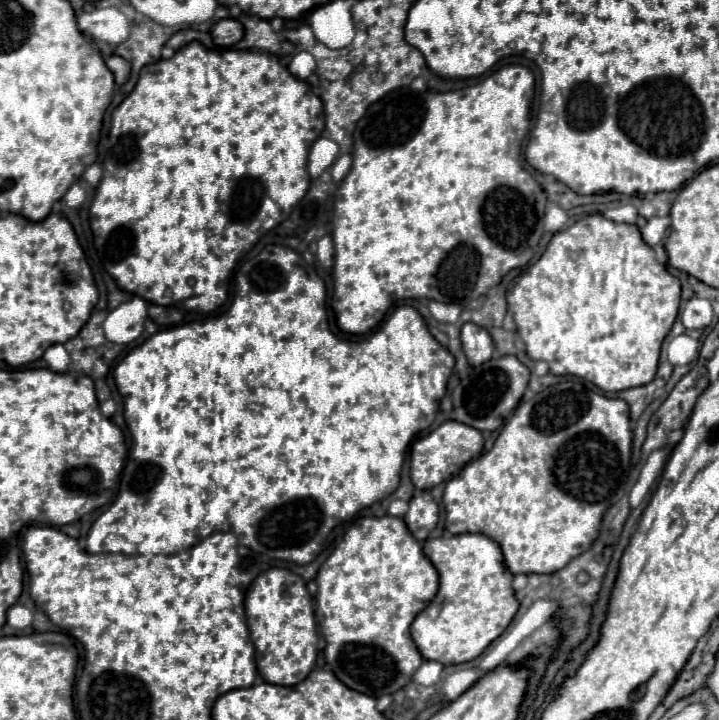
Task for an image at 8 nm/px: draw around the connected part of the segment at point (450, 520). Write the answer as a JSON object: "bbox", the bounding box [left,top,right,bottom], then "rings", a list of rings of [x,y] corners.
{"bbox":[444,380,630,574],"rings":[[[564,380],[522,402],[504,424],[492,450],[472,460],[444,490],[446,530],[450,534],[480,532],[500,544],[512,574],[552,574],[592,548],[600,536],[610,494],[630,470],[630,410],[624,400],[606,398],[582,388],[580,380]]]}

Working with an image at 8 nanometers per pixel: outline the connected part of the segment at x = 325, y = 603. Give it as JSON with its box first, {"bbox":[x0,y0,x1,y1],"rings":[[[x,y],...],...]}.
{"bbox":[316,516,438,698],"rings":[[[364,516],[348,528],[342,542],[334,548],[316,576],[316,622],[326,640],[324,656],[338,680],[348,688],[380,698],[394,694],[406,686],[422,664],[422,656],[412,642],[410,626],[438,592],[438,572],[424,556],[420,542],[406,528],[404,518],[396,516]]]}

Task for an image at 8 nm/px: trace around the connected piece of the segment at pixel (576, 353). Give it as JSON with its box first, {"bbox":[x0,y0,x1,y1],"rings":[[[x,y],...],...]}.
{"bbox":[506,216,680,392],"rings":[[[584,216],[582,220],[574,222],[570,228],[564,228],[564,230],[560,230],[560,232],[556,232],[552,236],[552,240],[550,240],[546,252],[542,254],[542,258],[534,266],[530,266],[522,276],[518,276],[518,280],[508,288],[506,300],[508,300],[508,310],[514,314],[518,336],[526,344],[526,352],[528,352],[528,356],[532,360],[548,362],[552,374],[558,374],[558,376],[578,376],[578,378],[584,378],[584,380],[596,384],[604,392],[618,392],[618,390],[634,388],[634,386],[644,386],[644,384],[648,384],[654,378],[656,368],[658,368],[662,342],[668,336],[672,324],[676,322],[678,304],[680,304],[680,282],[678,282],[678,278],[674,278],[656,260],[654,250],[642,240],[638,226],[616,224],[616,222],[608,220],[608,218],[586,220],[586,216]]]}

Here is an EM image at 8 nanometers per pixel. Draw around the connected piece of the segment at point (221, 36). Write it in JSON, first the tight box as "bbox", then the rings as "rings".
{"bbox":[212,18,244,46],"rings":[[[234,18],[218,20],[212,28],[212,38],[218,46],[234,46],[244,38],[244,28]]]}

